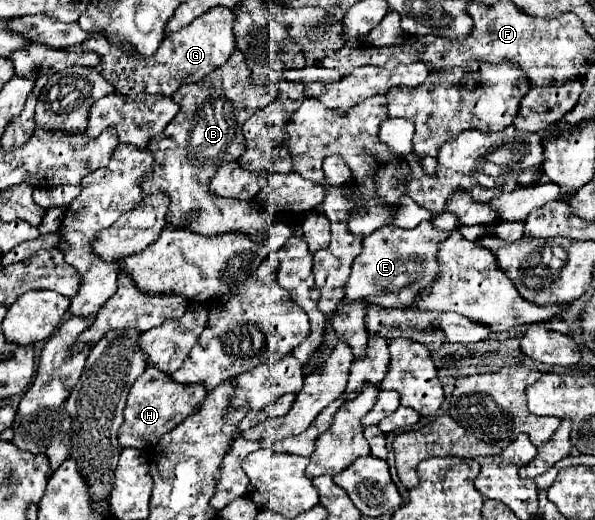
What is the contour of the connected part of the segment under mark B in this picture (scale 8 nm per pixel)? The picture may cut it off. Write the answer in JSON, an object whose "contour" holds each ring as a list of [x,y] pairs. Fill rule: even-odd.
{"contour":[[[235,50],[229,60],[219,66],[215,72],[211,72],[207,78],[195,84],[183,84],[175,94],[173,100],[179,104],[179,114],[167,124],[167,130],[159,134],[159,138],[151,138],[149,148],[153,152],[155,164],[153,164],[153,178],[149,182],[143,182],[141,188],[145,194],[153,192],[165,192],[171,198],[167,220],[173,226],[185,226],[193,232],[211,236],[221,232],[247,232],[253,238],[265,236],[271,222],[289,222],[295,236],[285,244],[285,248],[297,246],[303,242],[301,226],[298,214],[284,214],[284,217],[275,218],[275,214],[257,212],[257,208],[249,202],[231,200],[231,198],[219,198],[211,194],[209,182],[217,174],[219,166],[231,160],[237,160],[243,150],[247,150],[245,138],[243,138],[243,122],[255,114],[255,110],[261,110],[267,106],[267,84],[255,86],[251,82],[251,70],[247,66],[247,60],[243,58],[243,52]],[[189,210],[201,210],[199,218],[185,224],[185,216]]]}

